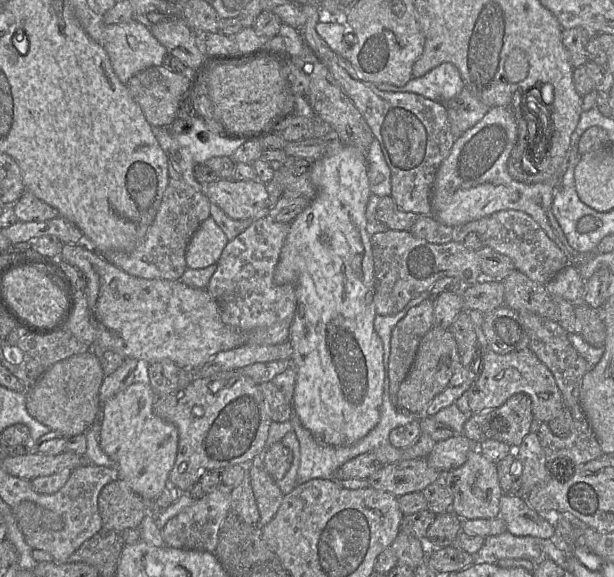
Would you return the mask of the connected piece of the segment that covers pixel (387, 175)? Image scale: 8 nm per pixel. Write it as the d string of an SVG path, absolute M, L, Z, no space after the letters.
M375 137L367 152L367 176L373 195L380 199L391 196L391 171Z

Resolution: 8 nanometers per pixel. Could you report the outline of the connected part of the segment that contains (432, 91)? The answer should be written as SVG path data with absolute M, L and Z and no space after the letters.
M442 63L419 78L412 77L404 86L374 85L382 91L416 93L444 105L465 87L459 70L452 63Z

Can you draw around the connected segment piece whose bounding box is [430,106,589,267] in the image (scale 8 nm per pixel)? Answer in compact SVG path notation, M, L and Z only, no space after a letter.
M492 107L485 116L458 137L446 159L439 166L431 195L431 209L437 221L449 227L457 227L470 221L489 217L493 213L503 210L521 211L531 216L545 231L547 236L563 251L568 265L579 267L584 264L589 254L575 251L570 247L566 236L557 222L553 212L553 196L556 186L548 183L524 184L514 180L508 173L507 161L517 138L517 123L509 108Z

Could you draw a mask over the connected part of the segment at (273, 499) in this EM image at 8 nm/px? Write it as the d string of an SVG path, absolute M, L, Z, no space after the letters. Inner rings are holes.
M253 459L246 467L249 471L251 486L260 513L258 526L261 528L276 515L283 502L283 494L275 480L256 459Z

